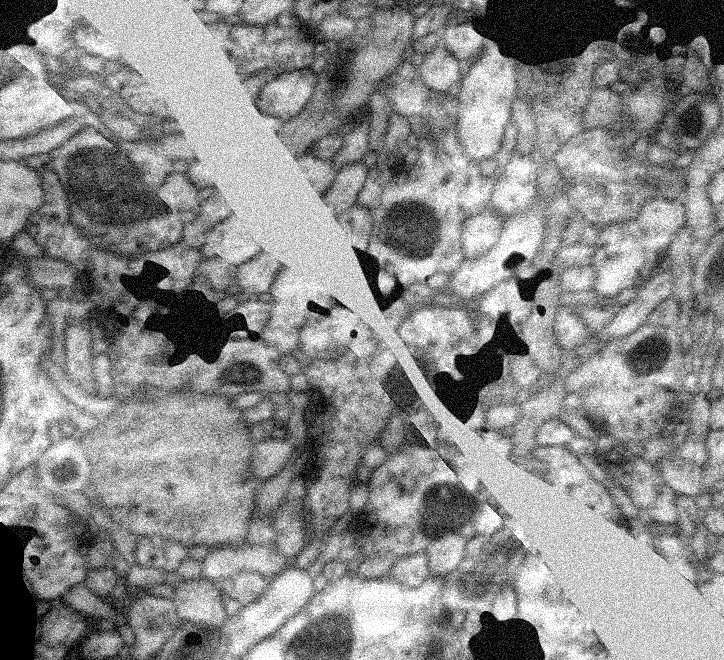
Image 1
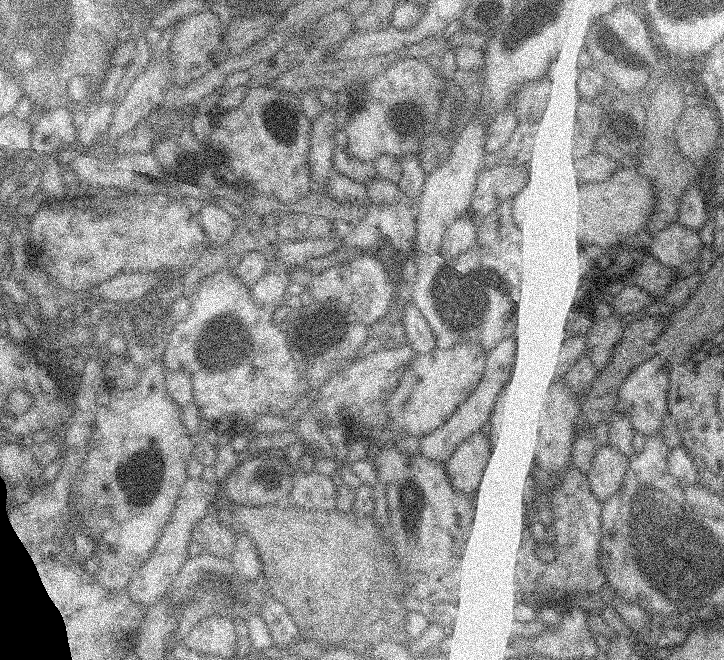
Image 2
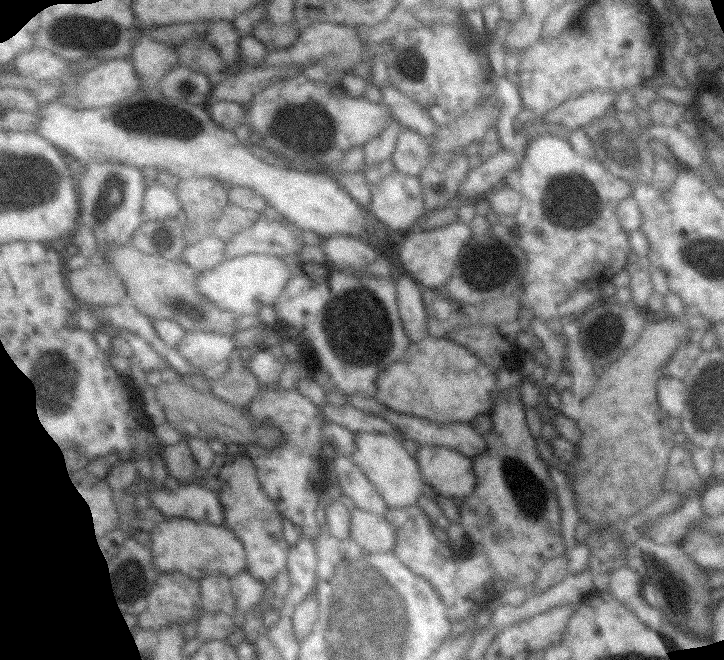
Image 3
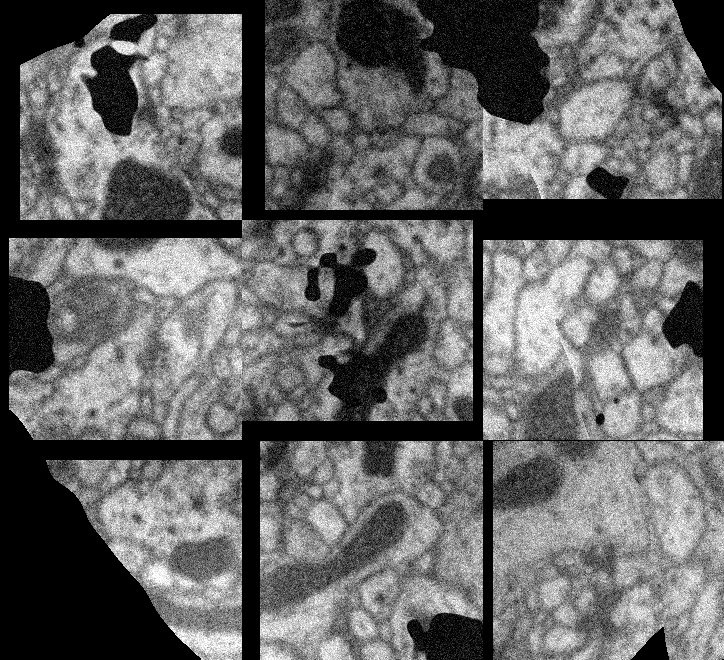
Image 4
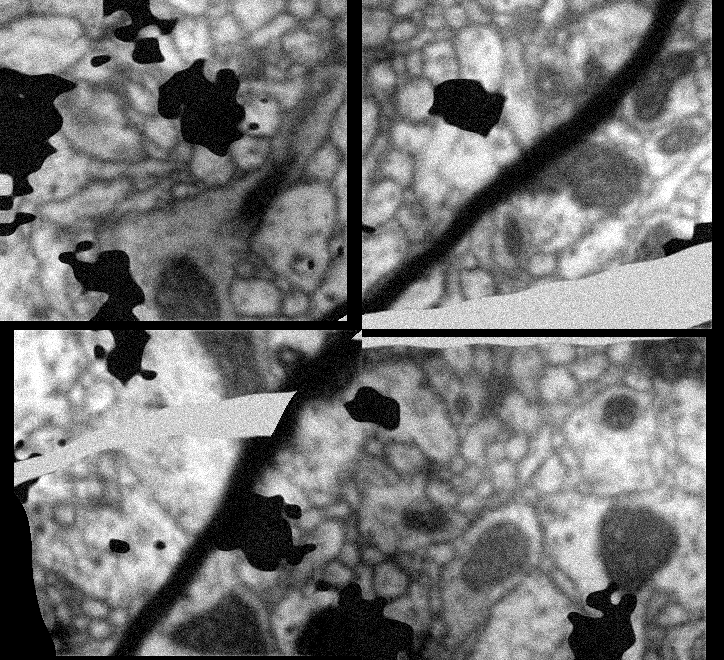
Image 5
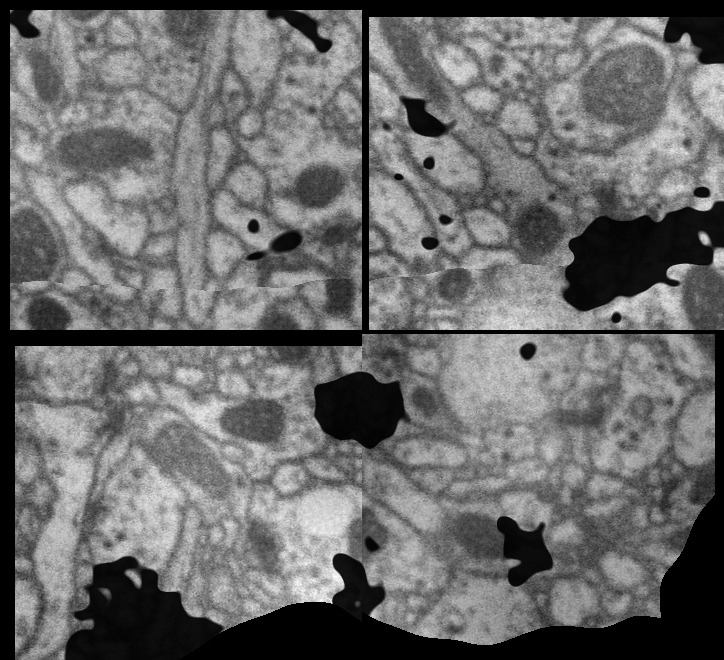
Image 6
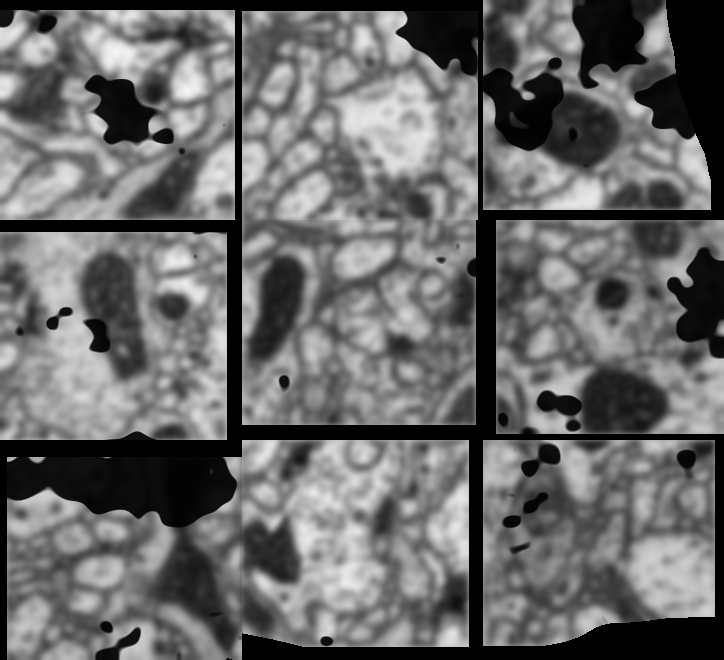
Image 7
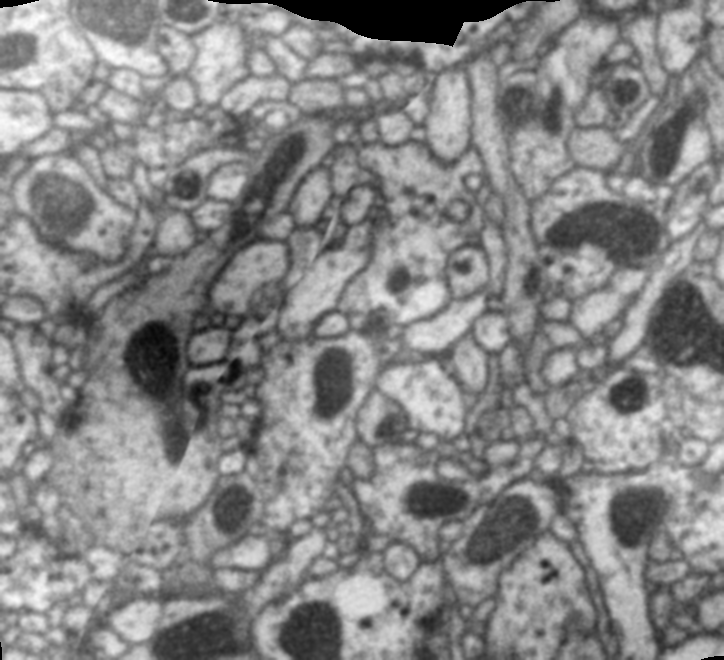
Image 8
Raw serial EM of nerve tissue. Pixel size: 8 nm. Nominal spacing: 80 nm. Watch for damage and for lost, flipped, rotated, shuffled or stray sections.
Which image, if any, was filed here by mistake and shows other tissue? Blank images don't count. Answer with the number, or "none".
none

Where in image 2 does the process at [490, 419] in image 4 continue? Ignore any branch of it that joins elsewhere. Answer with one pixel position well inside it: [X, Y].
[466, 468]

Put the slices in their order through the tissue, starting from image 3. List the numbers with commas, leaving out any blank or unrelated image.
3, 2, 1, 6, 8, 5, 7, 4

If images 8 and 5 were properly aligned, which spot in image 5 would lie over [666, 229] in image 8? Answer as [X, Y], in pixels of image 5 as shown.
[645, 173]

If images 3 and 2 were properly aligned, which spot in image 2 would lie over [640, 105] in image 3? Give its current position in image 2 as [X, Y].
[102, 312]

